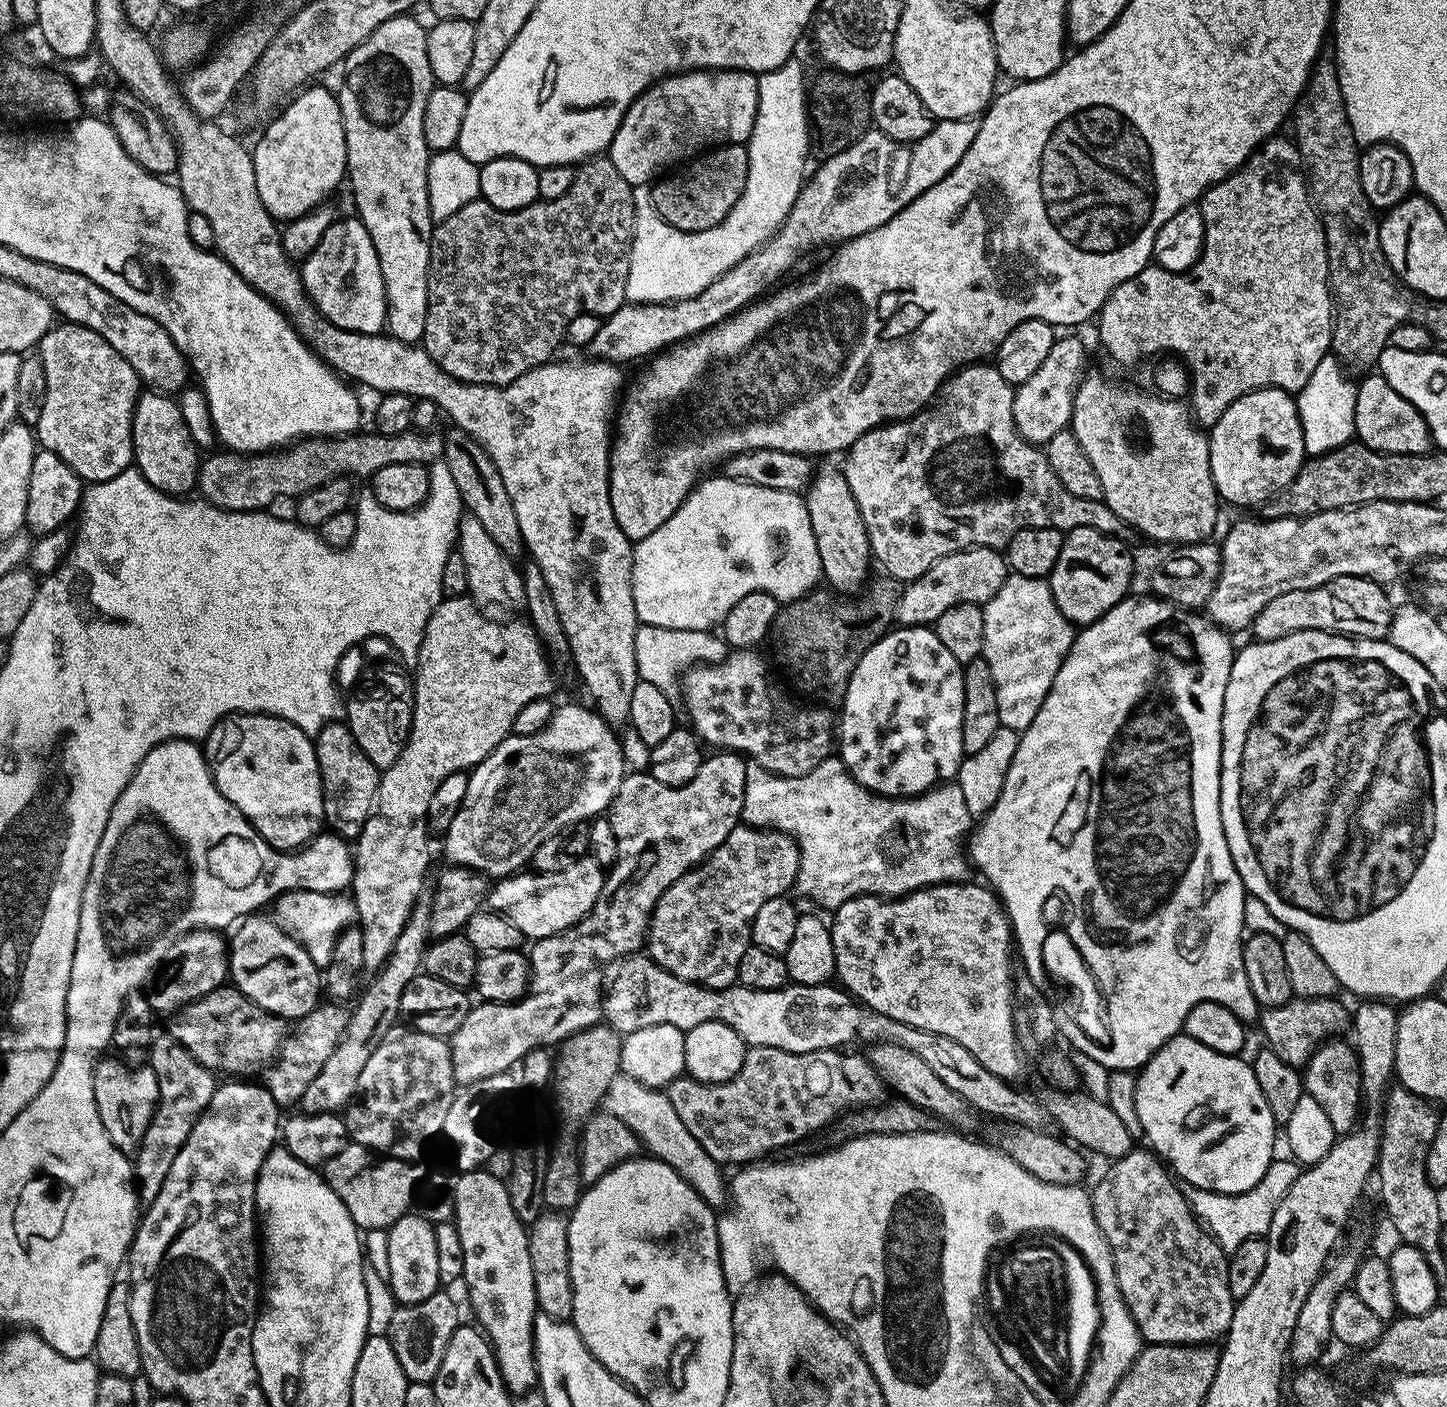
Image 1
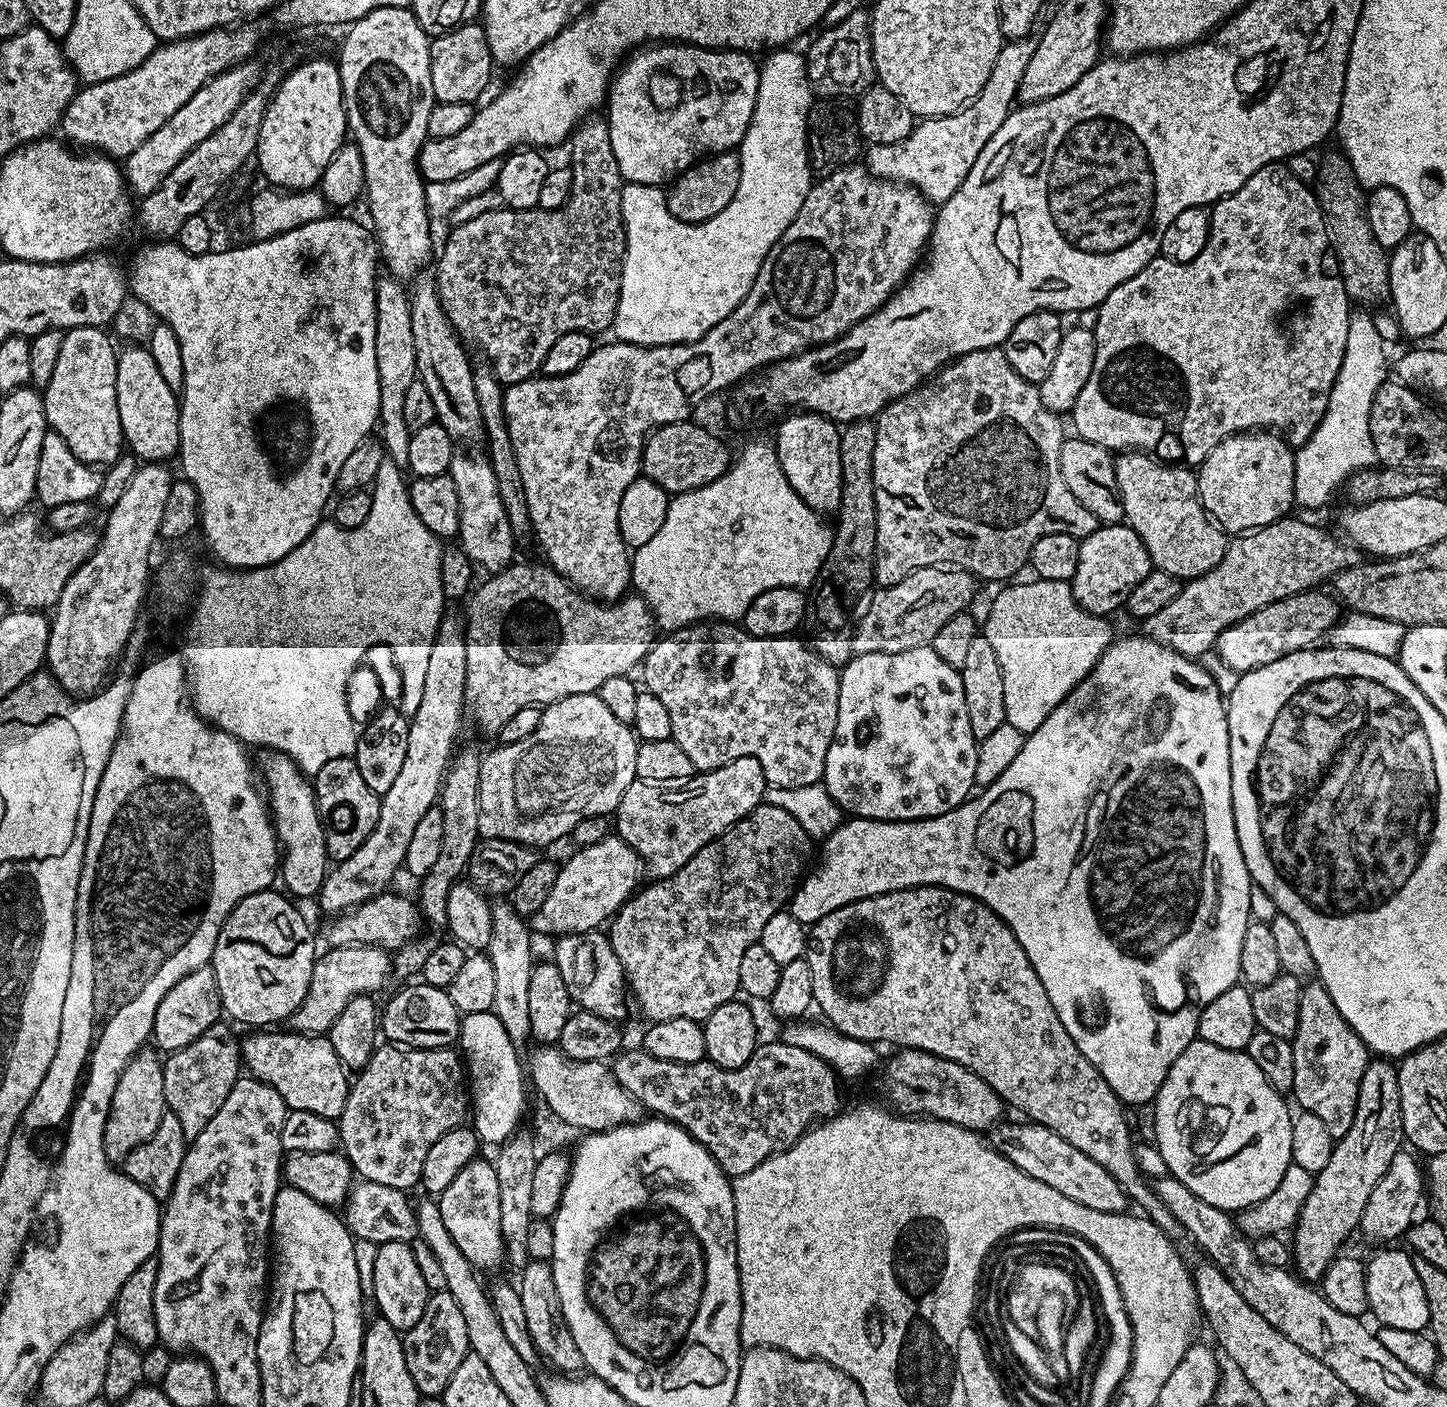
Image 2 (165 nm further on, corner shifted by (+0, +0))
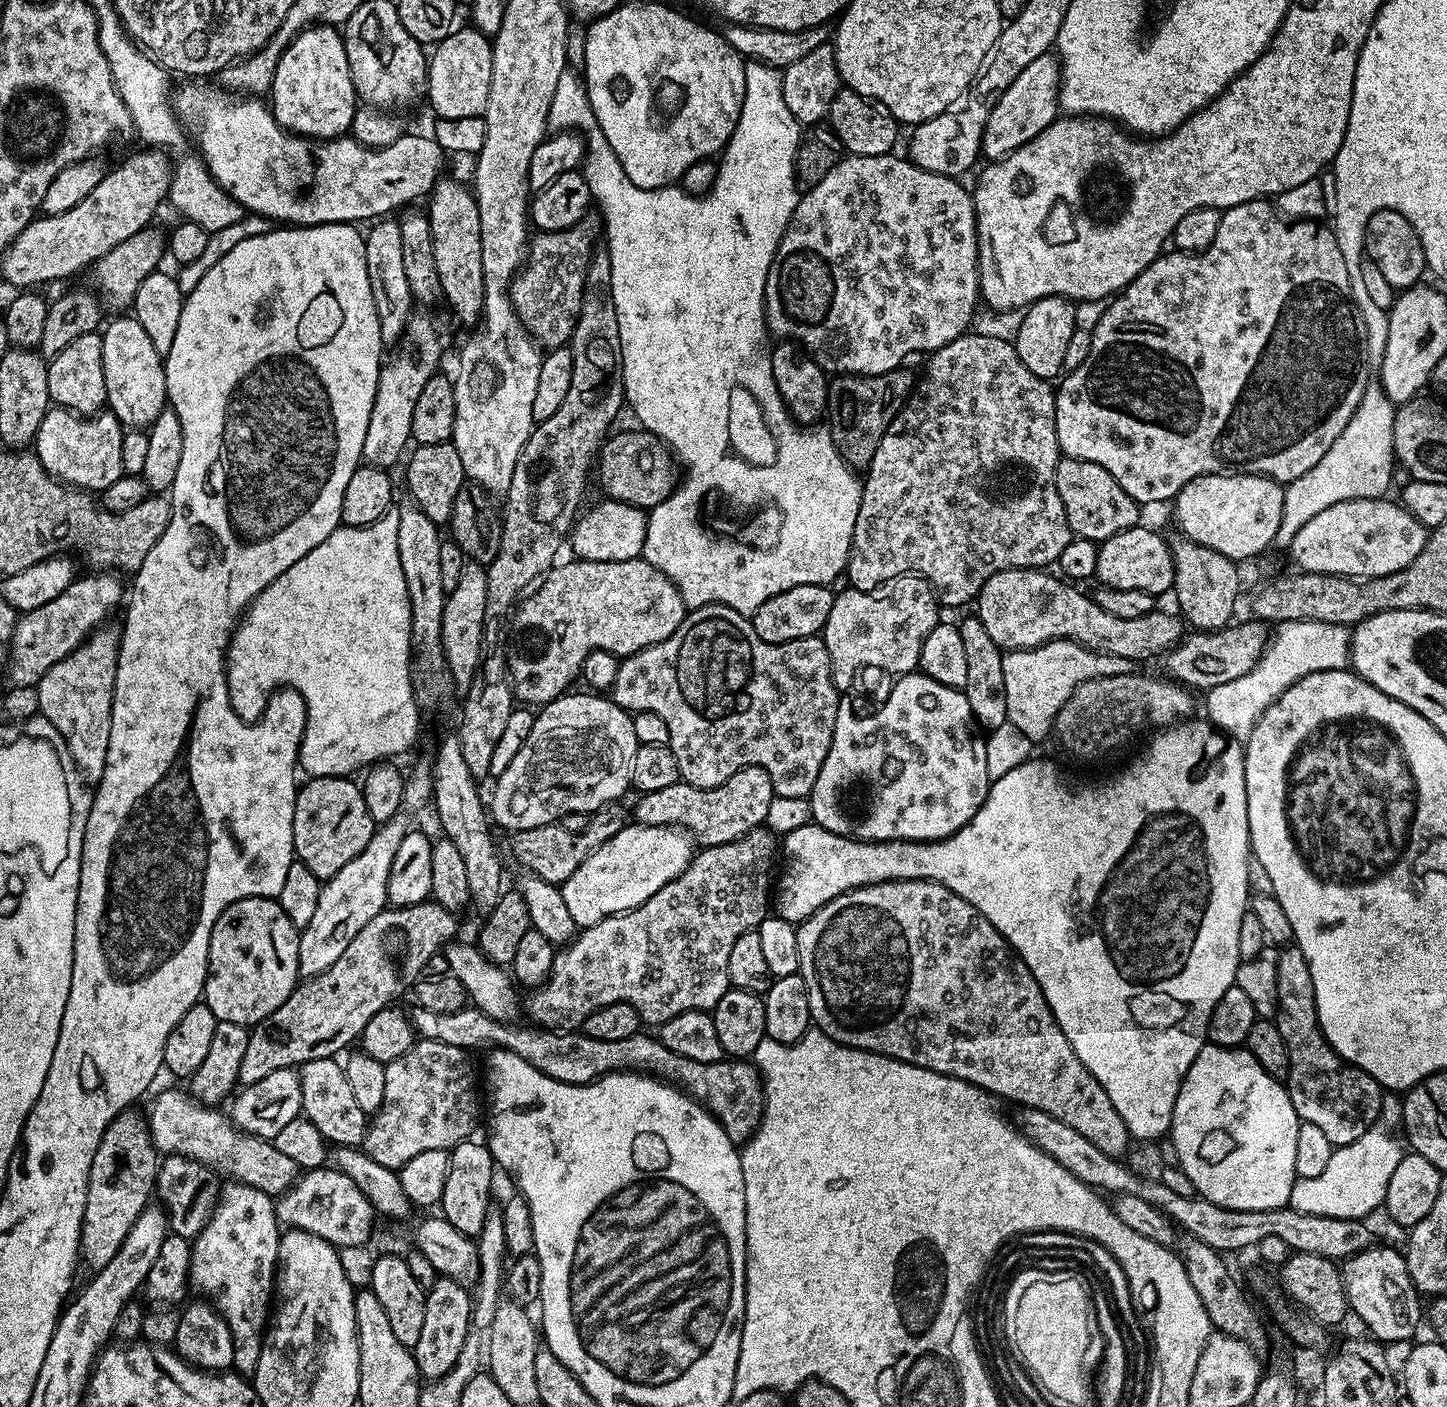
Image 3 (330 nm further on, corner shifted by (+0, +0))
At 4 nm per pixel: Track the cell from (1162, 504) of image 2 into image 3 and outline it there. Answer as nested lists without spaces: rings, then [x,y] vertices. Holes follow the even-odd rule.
[[[1187,538],[1172,540],[1172,561],[1174,562],[1174,582],[1176,600],[1180,603],[1179,615],[1193,629],[1202,632],[1219,632],[1233,623],[1236,599],[1240,596],[1240,572],[1237,561],[1218,554],[1216,550],[1204,548]]]

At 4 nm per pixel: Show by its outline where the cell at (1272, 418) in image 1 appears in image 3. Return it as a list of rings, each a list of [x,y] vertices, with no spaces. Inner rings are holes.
[[[1245,472],[1199,476],[1186,482],[1174,498],[1176,524],[1194,543],[1243,562],[1273,547],[1282,522],[1283,496],[1284,488],[1269,476],[1251,476]]]

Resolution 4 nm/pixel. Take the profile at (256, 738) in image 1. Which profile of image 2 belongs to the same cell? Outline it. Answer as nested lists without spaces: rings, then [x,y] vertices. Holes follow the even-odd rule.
[[[268,750],[262,756],[264,757],[260,760],[260,768],[258,764],[258,772],[264,775],[264,784],[268,787],[266,803],[270,809],[272,827],[276,829],[278,848],[282,853],[278,864],[279,879],[284,879],[283,887],[293,897],[315,897],[329,874],[330,857],[326,850],[320,812],[316,809],[313,781],[286,754]]]

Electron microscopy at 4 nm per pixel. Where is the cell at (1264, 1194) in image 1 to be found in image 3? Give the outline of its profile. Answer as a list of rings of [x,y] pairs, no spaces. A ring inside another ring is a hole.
[[[1396,1094],[1385,1095],[1380,1107],[1380,1117],[1358,1138],[1349,1144],[1333,1147],[1330,1163],[1318,1178],[1298,1178],[1290,1190],[1289,1205],[1302,1214],[1322,1214],[1326,1218],[1346,1218],[1364,1220],[1377,1208],[1383,1209],[1386,1186],[1398,1162],[1406,1155],[1405,1149],[1392,1135],[1398,1132],[1404,1118],[1401,1097]]]

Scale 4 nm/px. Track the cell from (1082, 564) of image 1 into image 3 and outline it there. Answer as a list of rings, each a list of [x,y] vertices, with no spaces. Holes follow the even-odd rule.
[[[1145,526],[1127,528],[1103,541],[1098,547],[1098,566],[1095,579],[1103,587],[1118,590],[1142,590],[1160,598],[1174,582],[1174,562],[1169,541]]]

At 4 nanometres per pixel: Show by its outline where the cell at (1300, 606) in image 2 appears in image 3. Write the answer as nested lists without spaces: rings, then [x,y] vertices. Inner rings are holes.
[[[1255,618],[1249,624],[1237,623],[1220,629],[1219,632],[1193,631],[1185,635],[1180,643],[1169,648],[1162,657],[1162,663],[1169,677],[1189,689],[1207,690],[1214,686],[1222,686],[1222,682],[1234,682],[1234,678],[1242,678],[1256,665],[1256,659],[1264,653],[1264,645],[1270,639],[1270,628],[1267,623]]]

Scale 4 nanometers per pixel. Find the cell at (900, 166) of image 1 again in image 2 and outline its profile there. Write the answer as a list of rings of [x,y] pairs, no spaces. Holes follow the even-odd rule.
[[[1029,34],[1020,40],[1009,40],[1000,47],[986,86],[982,86],[978,95],[960,111],[952,116],[921,119],[912,132],[902,138],[902,142],[871,145],[867,149],[868,171],[881,176],[883,180],[892,180],[896,184],[907,184],[910,188],[918,189],[933,206],[949,200],[954,190],[962,186],[966,174],[970,174],[970,166],[978,162],[982,146],[994,138],[994,130],[1006,122],[1008,113],[1017,103],[1016,91],[1020,89],[1022,74],[1026,74],[1026,62],[1030,62],[1030,57],[1034,55],[1036,41],[1037,37]]]

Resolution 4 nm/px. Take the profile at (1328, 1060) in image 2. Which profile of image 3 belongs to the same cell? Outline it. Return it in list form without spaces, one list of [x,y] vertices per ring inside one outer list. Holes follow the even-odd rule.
[[[1284,946],[1278,951],[1278,1006],[1274,1023],[1278,1026],[1278,1034],[1282,1034],[1282,1042],[1286,1042],[1286,1054],[1290,1054],[1286,1087],[1301,1121],[1319,1126],[1334,1146],[1362,1138],[1380,1117],[1385,1089],[1361,1068],[1347,1064],[1328,1045],[1318,1022],[1314,978],[1310,978],[1306,954],[1295,946]]]

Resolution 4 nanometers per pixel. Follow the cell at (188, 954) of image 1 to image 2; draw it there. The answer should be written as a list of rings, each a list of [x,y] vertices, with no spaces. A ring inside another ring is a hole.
[[[205,966],[186,974],[186,978],[174,985],[166,994],[166,998],[162,998],[154,1014],[151,1039],[161,1053],[171,1054],[190,1046],[194,1038],[206,1034],[206,1030],[218,1023],[221,1016],[218,978],[214,978],[211,966]]]

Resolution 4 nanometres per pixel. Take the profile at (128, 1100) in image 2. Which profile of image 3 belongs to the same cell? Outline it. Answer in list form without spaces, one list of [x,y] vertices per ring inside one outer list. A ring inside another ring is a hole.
[[[136,1110],[119,1112],[110,1122],[98,1150],[94,1150],[94,1162],[90,1162],[90,1178],[86,1190],[84,1225],[80,1231],[80,1258],[83,1267],[99,1270],[118,1254],[130,1226],[149,1207],[156,1187],[158,1149],[152,1143],[148,1121]]]

